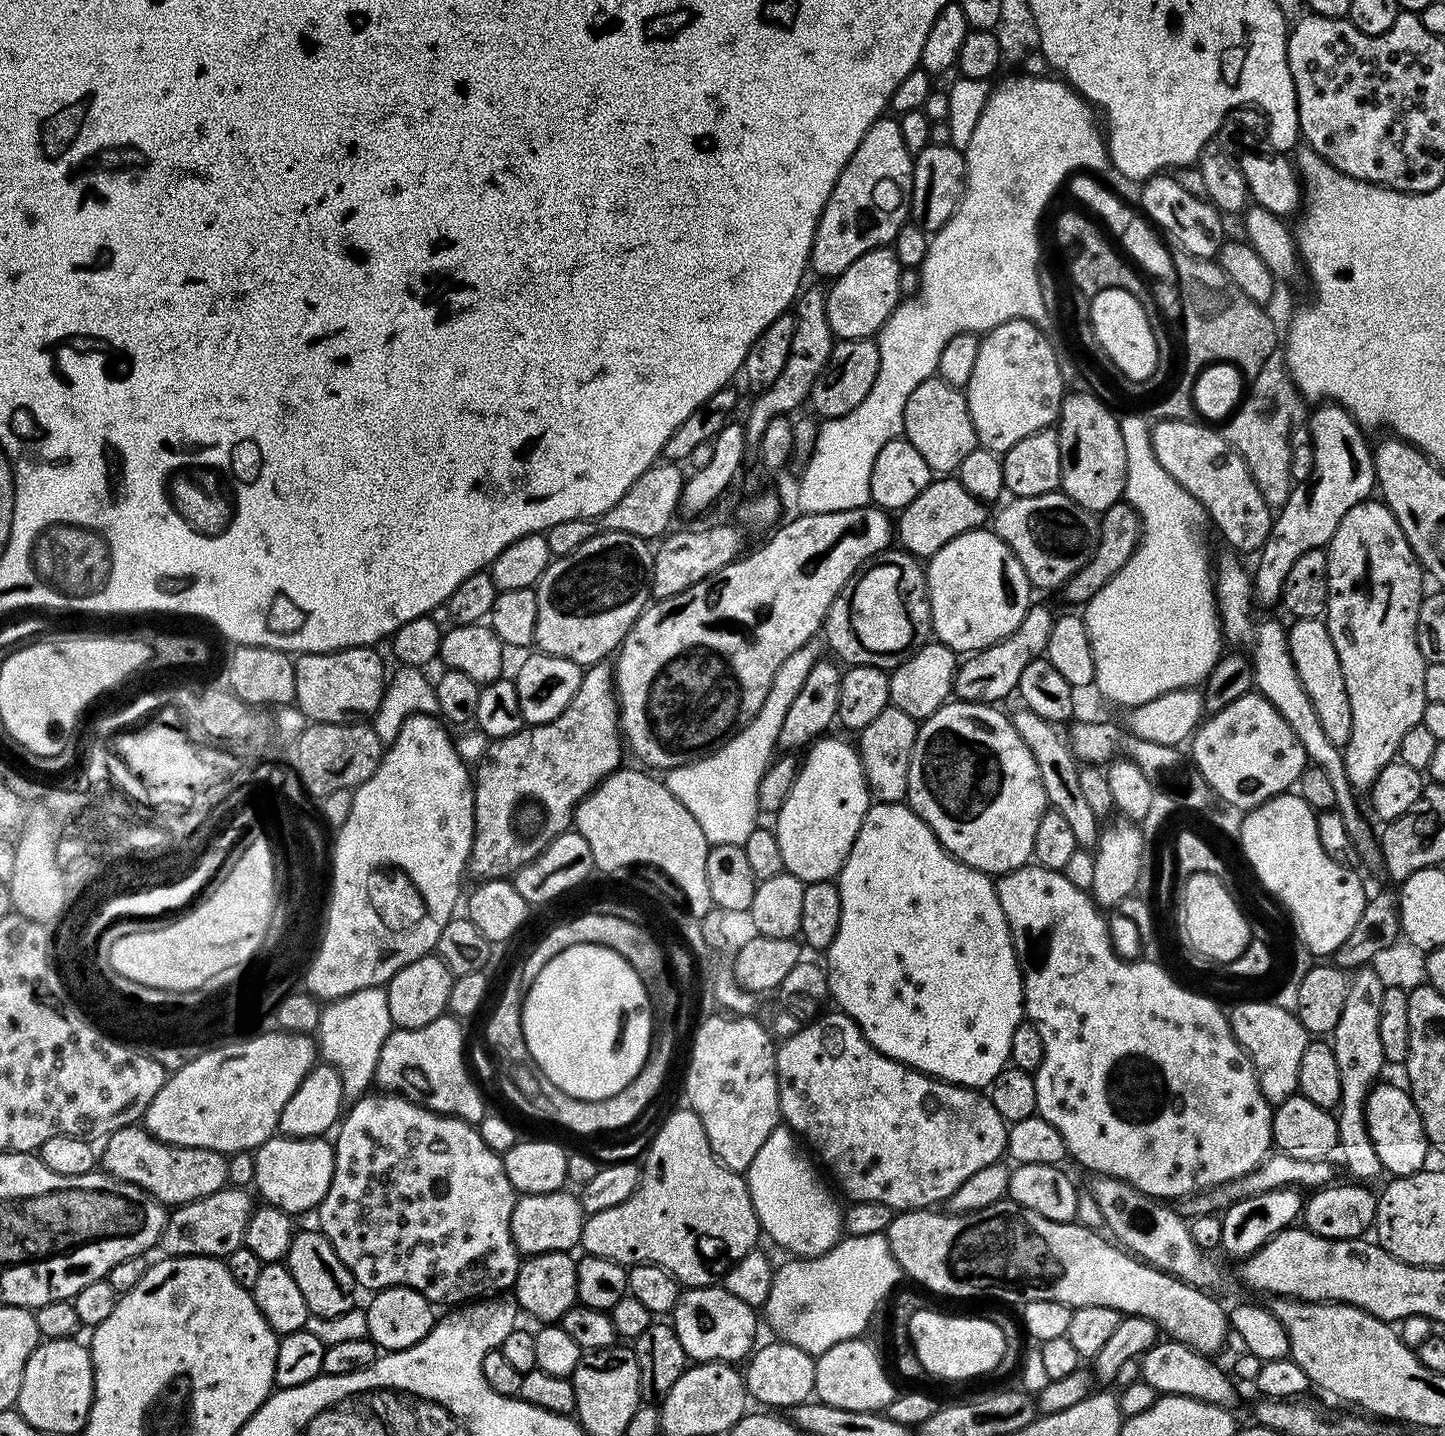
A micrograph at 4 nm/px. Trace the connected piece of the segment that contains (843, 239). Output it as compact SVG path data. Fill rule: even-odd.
M881 118L872 123L870 130L866 130L862 142L858 142L858 150L854 150L850 162L846 162L842 174L838 174L838 182L822 210L814 234L810 261L813 273L816 271L818 275L828 276L827 278L840 276L846 270L846 266L850 266L850 262L858 262L862 254L891 245L900 227L909 223L914 156L906 150L906 142L902 142L899 119L888 119Z

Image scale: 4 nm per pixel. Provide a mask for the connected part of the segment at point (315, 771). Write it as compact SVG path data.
M368 722L347 724L309 723L301 736L295 737L296 760L294 767L309 797L323 798L334 790L357 789L378 770L386 751L378 734Z

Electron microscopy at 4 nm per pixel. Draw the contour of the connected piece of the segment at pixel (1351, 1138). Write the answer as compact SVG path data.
M1365 966L1356 977L1352 976L1348 981L1348 993L1341 1017L1330 1033L1334 1059L1338 1062L1338 1078L1342 1078L1342 1094L1335 1113L1340 1139L1338 1156L1344 1159L1344 1164L1352 1175L1349 1177L1356 1182L1371 1182L1370 1180L1382 1172L1374 1142L1370 1142L1364 1107L1368 1101L1368 1093L1381 1079L1380 1071L1386 1068L1382 1041L1378 1034L1378 1014L1382 1010L1384 989L1378 974L1371 966Z

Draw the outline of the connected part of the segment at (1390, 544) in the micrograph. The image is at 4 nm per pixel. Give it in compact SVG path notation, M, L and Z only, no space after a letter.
M1379 499L1363 500L1334 530L1334 538L1326 545L1328 553L1328 610L1326 623L1334 650L1338 650L1338 662L1342 662L1342 678L1346 678L1346 694L1350 694L1352 729L1350 742L1342 749L1346 778L1357 793L1367 793L1374 778L1390 761L1397 759L1402 738L1418 726L1422 710L1428 704L1426 690L1422 686L1422 674L1426 661L1418 650L1416 623L1420 602L1426 595L1426 573L1416 560L1402 526L1394 514Z

